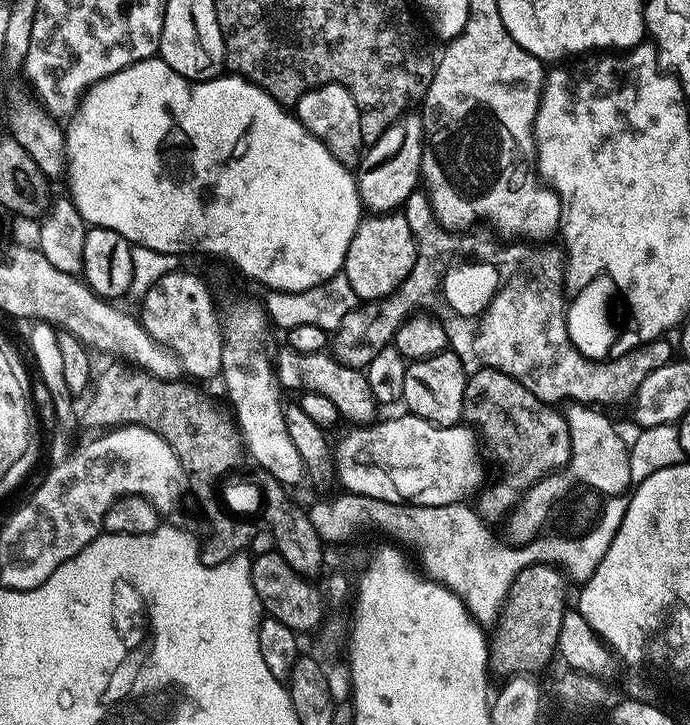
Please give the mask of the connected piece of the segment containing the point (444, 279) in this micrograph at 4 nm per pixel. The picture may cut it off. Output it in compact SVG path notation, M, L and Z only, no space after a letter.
M417 190L406 198L402 215L416 235L416 261L410 274L389 296L381 300L369 300L350 310L331 333L331 355L338 362L351 368L367 369L374 358L395 341L396 331L417 314L427 314L440 321L448 335L448 348L458 354L464 371L471 374L480 368L493 368L512 376L528 396L537 396L545 404L560 406L563 400L572 404L605 406L624 404L635 397L638 386L662 366L674 359L674 344L668 338L637 343L633 352L625 356L605 360L584 357L571 344L567 334L566 289L564 266L566 256L552 242L537 246L532 242L508 242L499 244L492 236L480 230L449 230L437 224L428 193Z

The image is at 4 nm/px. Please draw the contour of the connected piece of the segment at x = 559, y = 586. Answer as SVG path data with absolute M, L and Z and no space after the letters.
M531 564L516 575L508 591L508 603L504 606L500 623L494 630L496 637L493 635L490 640L490 664L495 671L497 668L503 674L534 674L532 672L546 667L552 656L557 655L562 622L569 607L567 583L565 573L550 564Z

